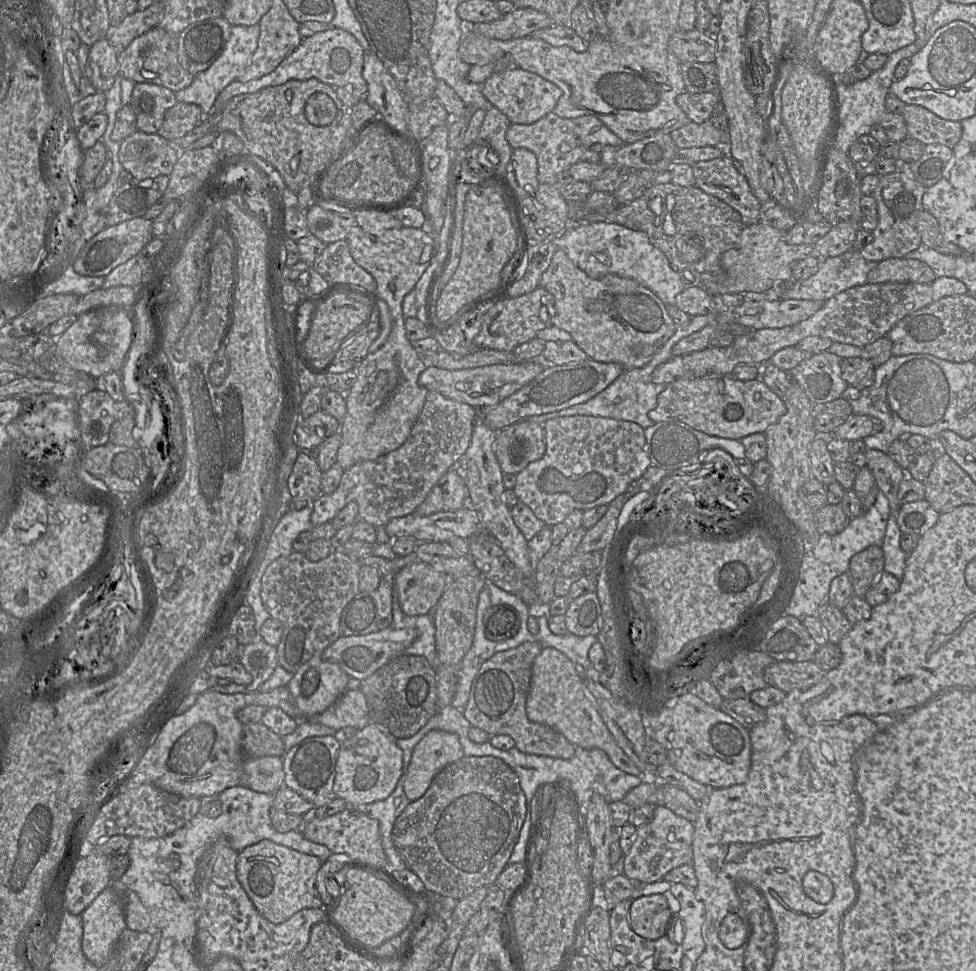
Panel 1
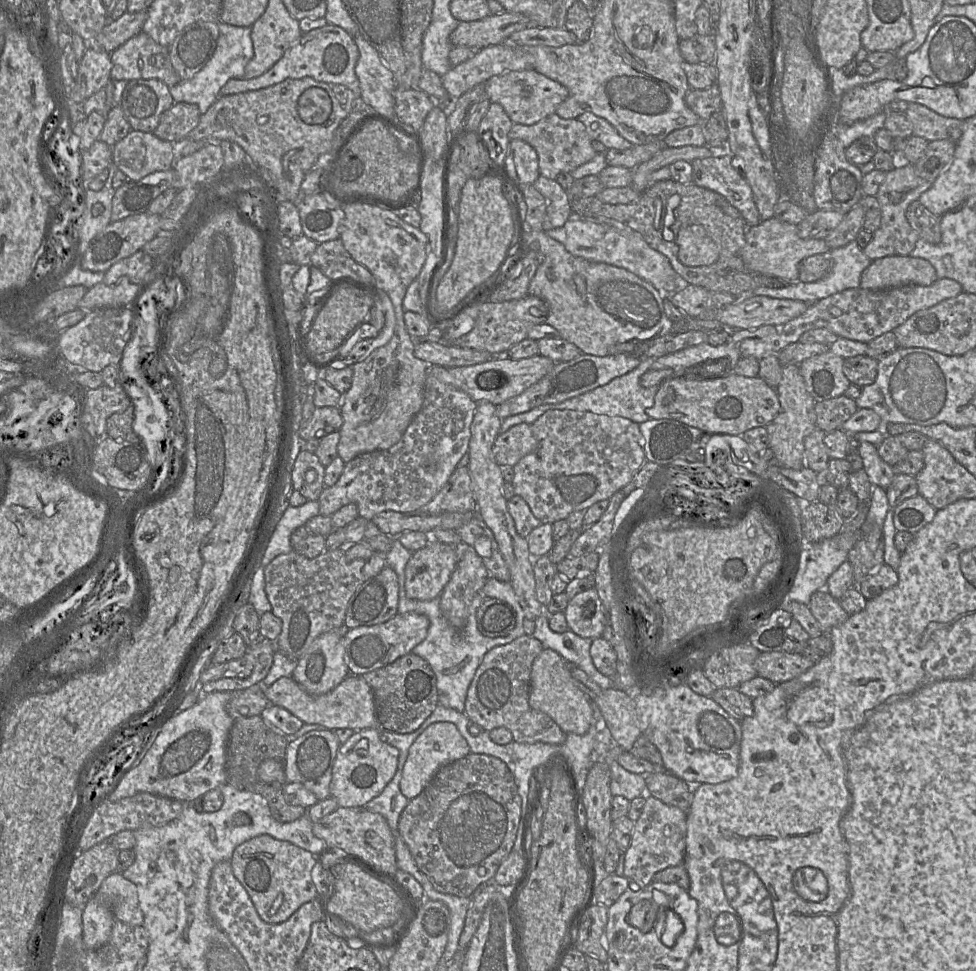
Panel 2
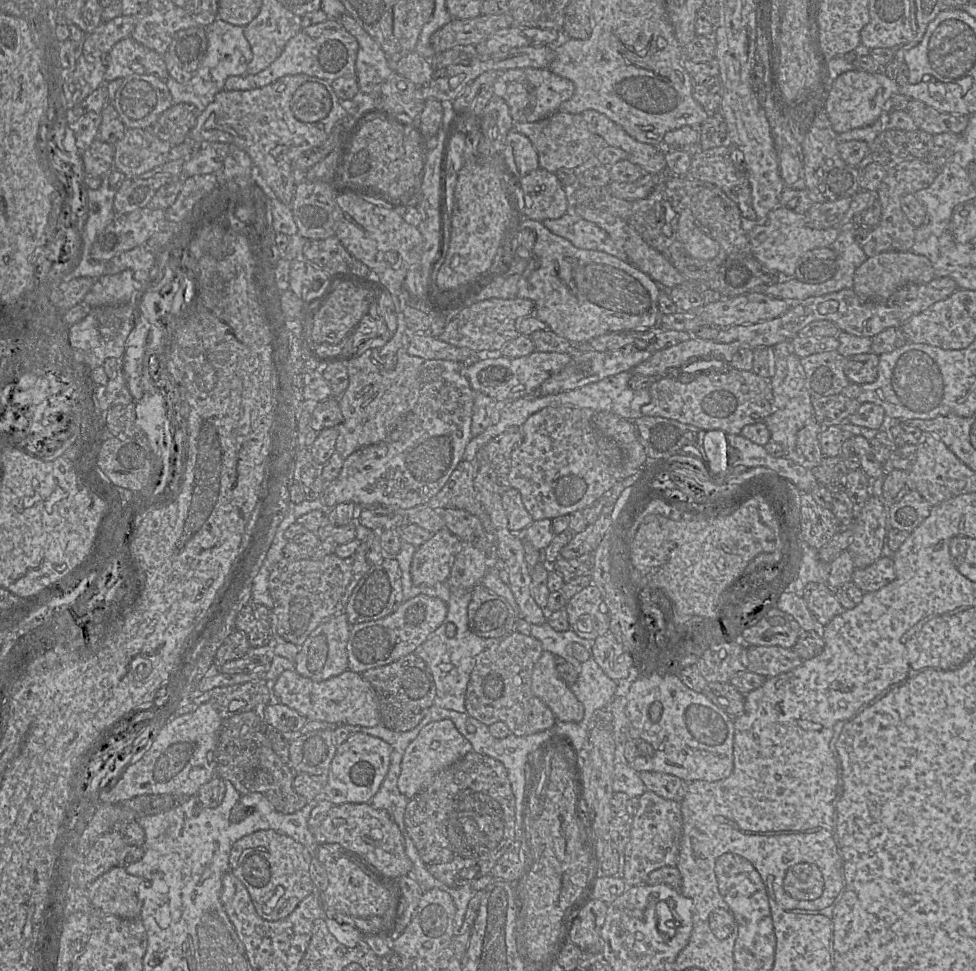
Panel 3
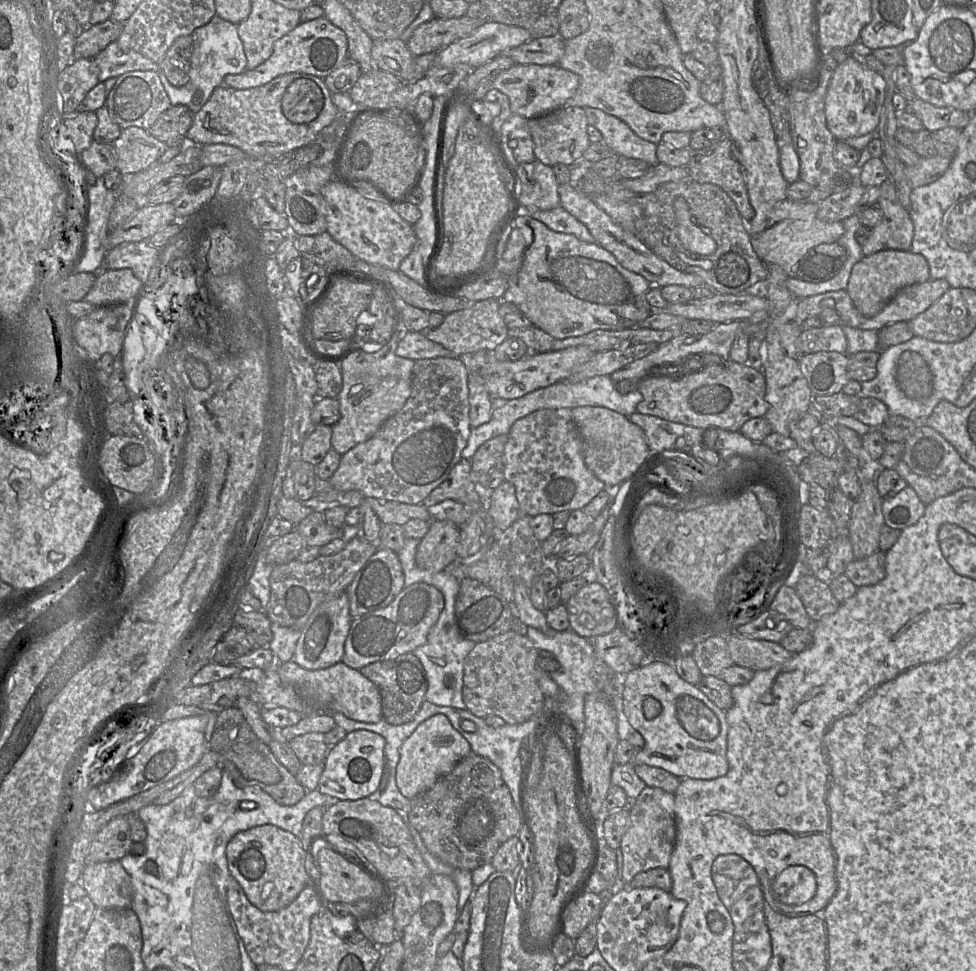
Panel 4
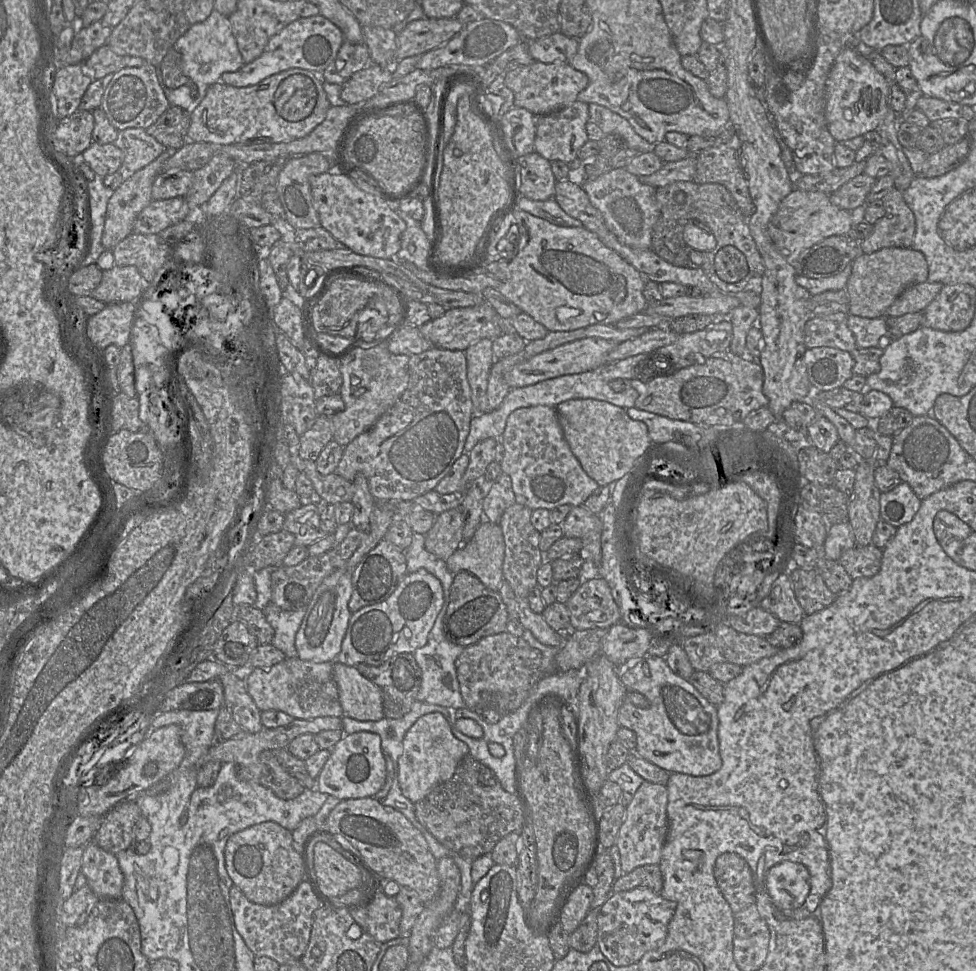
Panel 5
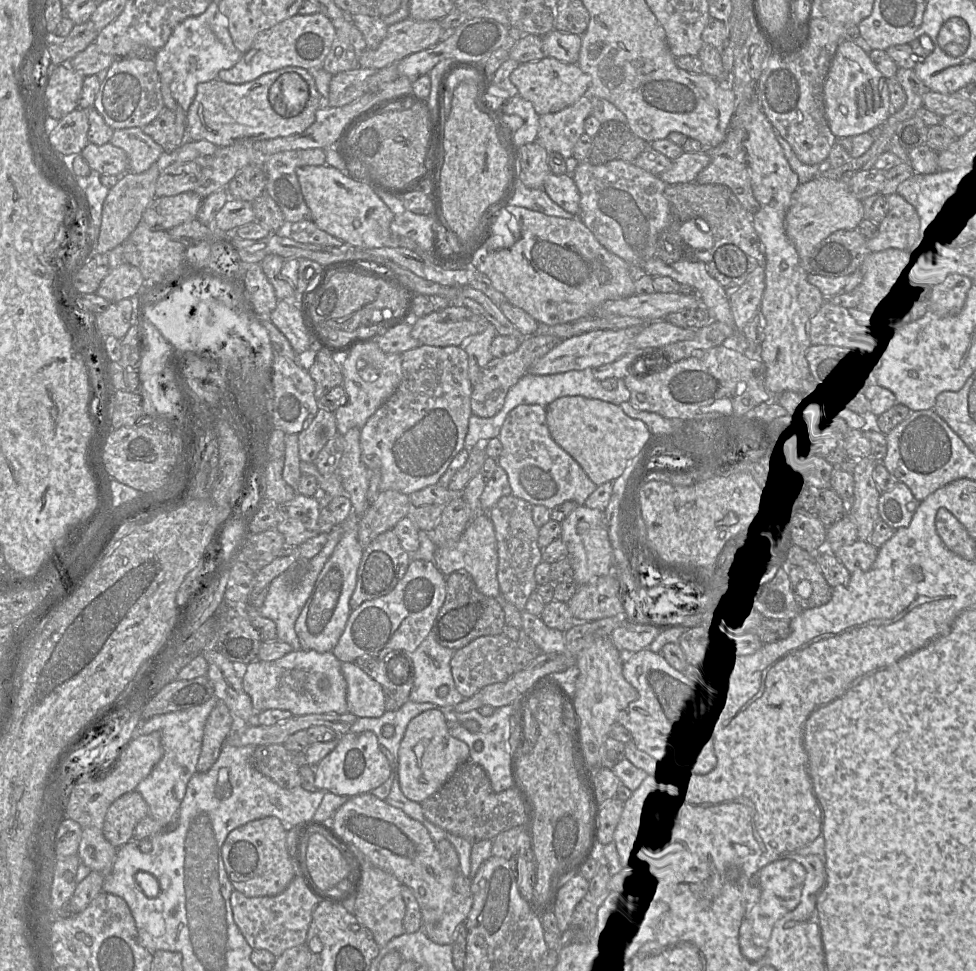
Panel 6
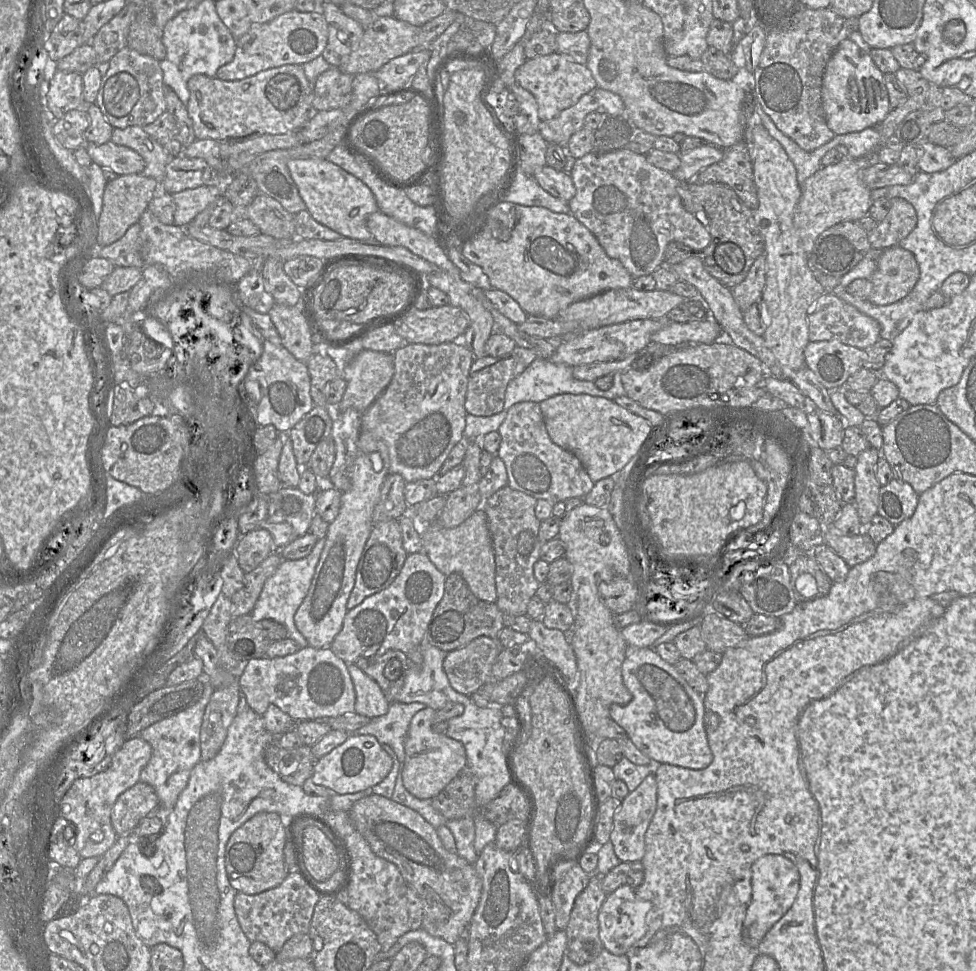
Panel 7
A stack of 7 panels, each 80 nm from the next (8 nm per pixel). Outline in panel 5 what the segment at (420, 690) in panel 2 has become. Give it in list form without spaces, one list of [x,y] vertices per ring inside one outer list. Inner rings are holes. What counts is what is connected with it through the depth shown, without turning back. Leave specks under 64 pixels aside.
[[[394,654],[379,665],[358,664],[355,667],[379,688],[384,717],[399,719],[411,710],[422,679],[413,654]]]

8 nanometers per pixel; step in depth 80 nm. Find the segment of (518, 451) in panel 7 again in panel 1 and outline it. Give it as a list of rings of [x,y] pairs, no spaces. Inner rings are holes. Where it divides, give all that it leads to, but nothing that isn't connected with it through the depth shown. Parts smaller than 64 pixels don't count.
[[[574,415],[550,419],[544,423],[546,450],[544,455],[529,463],[516,474],[514,492],[537,518],[547,526],[564,522],[573,510],[588,510],[609,504],[625,492],[629,485],[640,478],[651,465],[646,452],[644,429],[637,423],[612,418]]]

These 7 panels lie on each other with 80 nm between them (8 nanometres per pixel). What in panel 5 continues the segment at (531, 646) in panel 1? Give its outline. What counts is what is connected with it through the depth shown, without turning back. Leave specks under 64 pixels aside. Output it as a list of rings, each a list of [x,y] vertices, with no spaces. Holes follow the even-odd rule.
[[[502,632],[482,638],[477,643],[464,648],[463,652],[456,659],[456,673],[460,686],[462,698],[466,707],[476,709],[483,691],[503,693],[495,710],[501,715],[517,710],[528,698],[533,687],[545,675],[553,672],[540,672],[537,667],[527,667],[525,660],[528,659],[530,645],[522,638],[508,632]]]

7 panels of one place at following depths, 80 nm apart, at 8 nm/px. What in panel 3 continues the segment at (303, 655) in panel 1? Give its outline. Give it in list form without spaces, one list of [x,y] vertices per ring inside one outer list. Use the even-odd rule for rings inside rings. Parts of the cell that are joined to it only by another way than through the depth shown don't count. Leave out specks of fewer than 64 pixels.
[[[358,547],[355,553],[348,558],[339,558],[332,553],[319,560],[283,559],[278,562],[269,576],[269,593],[273,600],[272,612],[276,617],[275,634],[301,647],[311,632],[321,623],[345,612],[351,593],[368,569],[369,565],[363,547]]]

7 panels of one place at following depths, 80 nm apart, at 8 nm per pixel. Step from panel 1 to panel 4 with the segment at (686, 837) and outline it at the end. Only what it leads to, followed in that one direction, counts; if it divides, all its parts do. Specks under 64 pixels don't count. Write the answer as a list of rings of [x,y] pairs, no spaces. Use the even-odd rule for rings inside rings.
[[[646,786],[632,809],[619,849],[623,855],[622,879],[618,884],[629,884],[640,872],[652,868],[668,868],[676,841],[674,795],[657,787]]]

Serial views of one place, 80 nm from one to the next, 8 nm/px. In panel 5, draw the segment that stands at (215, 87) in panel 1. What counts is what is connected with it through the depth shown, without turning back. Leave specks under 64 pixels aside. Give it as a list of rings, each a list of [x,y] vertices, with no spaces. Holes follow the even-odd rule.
[[[213,9],[210,16],[205,21],[191,26],[186,33],[175,42],[173,48],[181,54],[183,74],[197,86],[197,94],[193,96],[191,88],[187,84],[176,89],[167,88],[163,84],[159,69],[158,79],[169,104],[171,106],[180,107],[189,114],[202,101],[207,89],[212,84],[221,80],[223,73],[235,72],[244,65],[228,17],[220,14],[215,9]]]

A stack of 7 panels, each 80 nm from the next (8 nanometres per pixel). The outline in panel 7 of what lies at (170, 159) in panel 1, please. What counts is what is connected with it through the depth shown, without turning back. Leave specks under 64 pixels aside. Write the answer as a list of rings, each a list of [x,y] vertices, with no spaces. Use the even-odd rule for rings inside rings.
[[[143,127],[114,128],[111,141],[131,148],[144,159],[145,168],[140,173],[142,176],[154,178],[158,182],[163,181],[171,156],[157,140],[144,131]]]

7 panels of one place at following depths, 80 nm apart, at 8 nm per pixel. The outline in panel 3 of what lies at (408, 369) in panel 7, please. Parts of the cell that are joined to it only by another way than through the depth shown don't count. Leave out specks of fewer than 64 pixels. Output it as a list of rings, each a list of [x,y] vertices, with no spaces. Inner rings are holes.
[[[425,360],[421,365],[419,398],[414,408],[383,441],[364,446],[344,459],[339,475],[325,483],[320,495],[324,510],[346,502],[357,506],[383,504],[404,509],[427,504],[463,460],[465,448],[472,438],[472,411],[473,389],[464,376],[464,365],[450,360]]]

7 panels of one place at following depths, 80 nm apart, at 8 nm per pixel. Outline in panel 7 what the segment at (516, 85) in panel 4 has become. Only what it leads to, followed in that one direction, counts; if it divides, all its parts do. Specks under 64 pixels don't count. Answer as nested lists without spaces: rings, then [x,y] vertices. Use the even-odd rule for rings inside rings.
[[[557,51],[527,59],[516,70],[514,77],[519,86],[535,97],[540,121],[553,119],[562,110],[574,105],[581,96],[590,93],[597,87],[592,73],[586,65],[578,64]]]

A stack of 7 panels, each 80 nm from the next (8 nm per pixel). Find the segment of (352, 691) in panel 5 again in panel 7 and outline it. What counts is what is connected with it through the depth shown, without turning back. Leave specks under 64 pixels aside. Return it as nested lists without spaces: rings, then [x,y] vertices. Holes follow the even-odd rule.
[[[347,664],[355,690],[355,713],[370,719],[380,717],[388,712],[390,703],[385,698],[379,685],[367,676],[357,665]]]

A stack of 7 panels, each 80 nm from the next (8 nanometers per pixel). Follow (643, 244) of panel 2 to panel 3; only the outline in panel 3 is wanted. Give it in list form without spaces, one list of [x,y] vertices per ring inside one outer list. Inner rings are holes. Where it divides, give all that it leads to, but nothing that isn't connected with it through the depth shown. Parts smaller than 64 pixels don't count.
[[[571,208],[558,219],[546,219],[542,224],[553,234],[570,241],[576,248],[608,253],[627,261],[626,254],[619,250],[606,231],[575,215]]]

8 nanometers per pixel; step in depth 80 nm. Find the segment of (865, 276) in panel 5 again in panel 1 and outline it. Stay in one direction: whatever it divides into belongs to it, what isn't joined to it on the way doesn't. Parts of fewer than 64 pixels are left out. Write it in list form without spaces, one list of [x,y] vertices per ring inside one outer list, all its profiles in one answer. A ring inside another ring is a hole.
[[[890,258],[882,260],[868,273],[867,283],[931,283],[936,279],[933,270],[923,261],[906,258]]]

